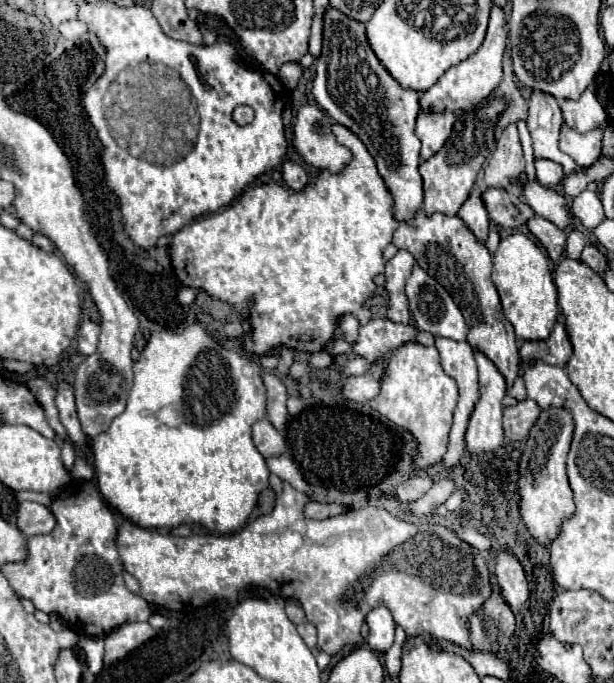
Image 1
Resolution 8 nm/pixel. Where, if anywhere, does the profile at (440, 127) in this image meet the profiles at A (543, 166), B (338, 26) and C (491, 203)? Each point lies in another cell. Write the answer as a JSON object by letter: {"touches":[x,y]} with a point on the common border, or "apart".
{"A":"apart","B":{"touches":[417,136]},"C":"apart"}

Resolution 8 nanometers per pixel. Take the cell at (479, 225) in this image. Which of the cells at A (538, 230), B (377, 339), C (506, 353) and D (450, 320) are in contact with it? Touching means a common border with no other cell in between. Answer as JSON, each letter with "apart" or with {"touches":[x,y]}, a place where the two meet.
{"A":"apart","B":"apart","C":{"touches":[469,229]},"D":"apart"}

